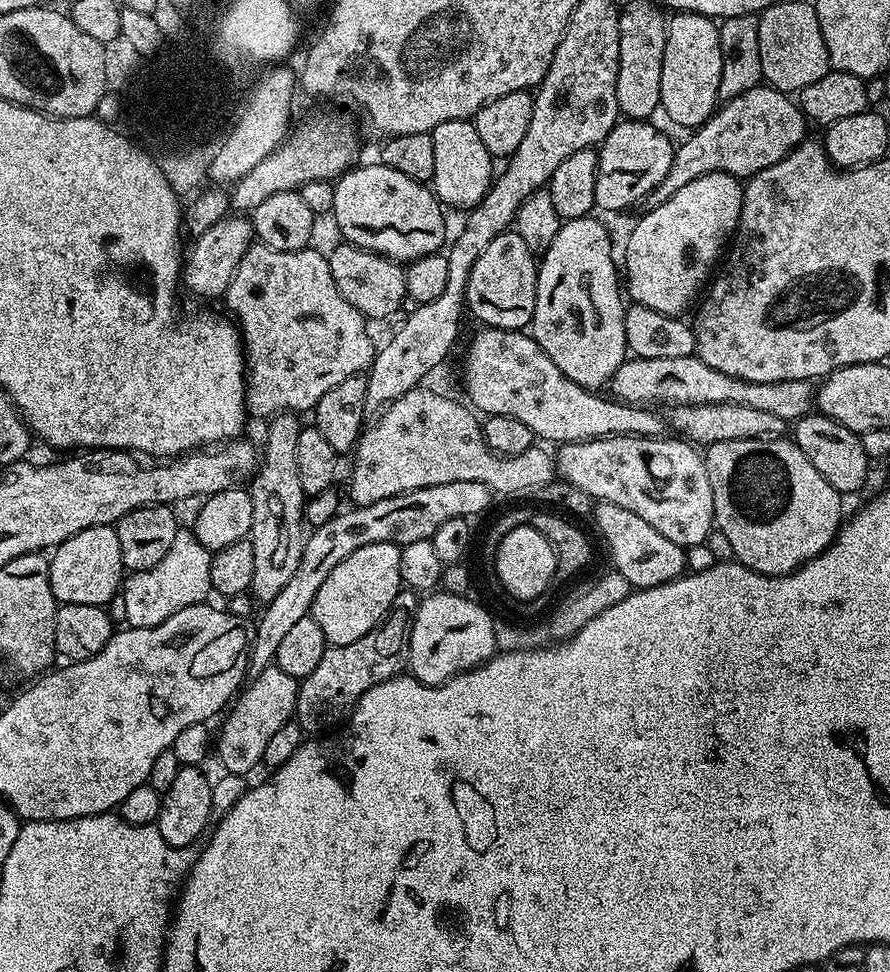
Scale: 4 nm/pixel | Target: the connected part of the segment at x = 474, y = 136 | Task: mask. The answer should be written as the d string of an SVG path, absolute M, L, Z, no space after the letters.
M471 119L438 122L438 126L434 126L431 133L434 142L434 174L430 187L435 192L437 200L449 209L475 208L492 187L494 179L494 157L486 150L486 146L482 146L475 123Z

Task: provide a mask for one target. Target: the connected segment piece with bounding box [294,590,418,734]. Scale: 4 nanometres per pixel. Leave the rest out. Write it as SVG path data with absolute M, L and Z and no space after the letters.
M402 590L396 595L395 607L376 625L374 630L370 630L370 634L362 634L362 638L358 638L358 642L334 644L325 648L318 666L314 666L311 674L299 681L300 693L296 699L294 719L305 733L319 733L316 732L319 728L328 728L331 724L338 723L340 719L341 723L355 708L357 702L362 698L362 694L366 694L366 690L370 690L376 684L392 680L405 671L408 659L408 639L412 629L412 614L417 603L418 596L415 591Z

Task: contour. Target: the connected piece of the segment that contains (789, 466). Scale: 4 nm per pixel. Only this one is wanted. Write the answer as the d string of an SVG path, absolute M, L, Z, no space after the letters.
M742 438L741 440L714 442L707 445L703 457L706 474L710 474L710 494L714 494L714 524L719 532L726 534L735 563L745 564L747 568L760 572L763 576L784 576L787 572L793 572L795 568L800 567L807 560L819 556L829 544L835 541L836 533L842 527L842 517L845 515L845 513L843 514L844 504L840 501L843 500L842 493L834 490L834 486L830 486L830 482L826 482L826 478L822 478L822 474L818 474L818 470L814 470L810 458L806 458L806 454L802 454L802 450L798 450L795 439L765 438L759 440L758 438Z

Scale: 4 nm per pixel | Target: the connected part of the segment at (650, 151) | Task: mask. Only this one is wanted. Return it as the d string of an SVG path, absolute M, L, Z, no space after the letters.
M621 119L610 130L610 134L599 145L596 157L596 181L594 182L595 207L605 208L608 212L620 212L623 208L628 208L631 204L643 201L666 178L666 170L670 170L672 153L674 151L674 140L664 132L659 132L648 120Z

